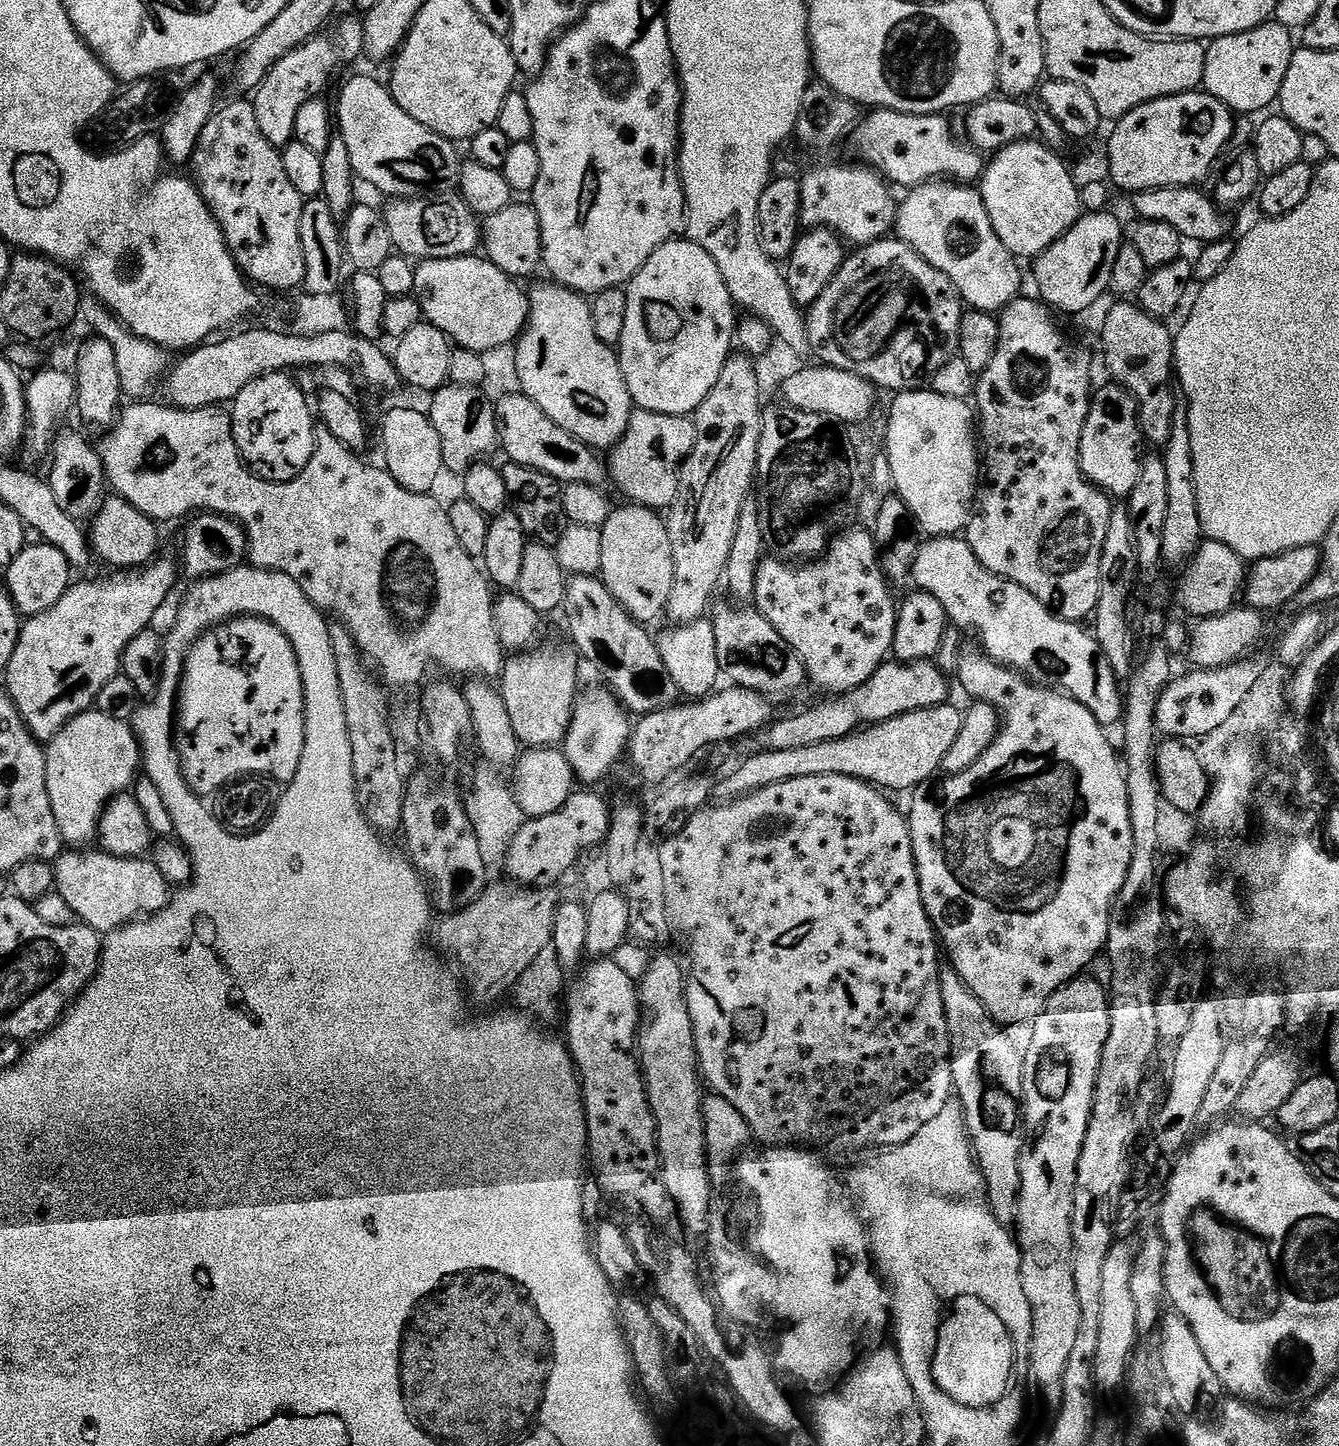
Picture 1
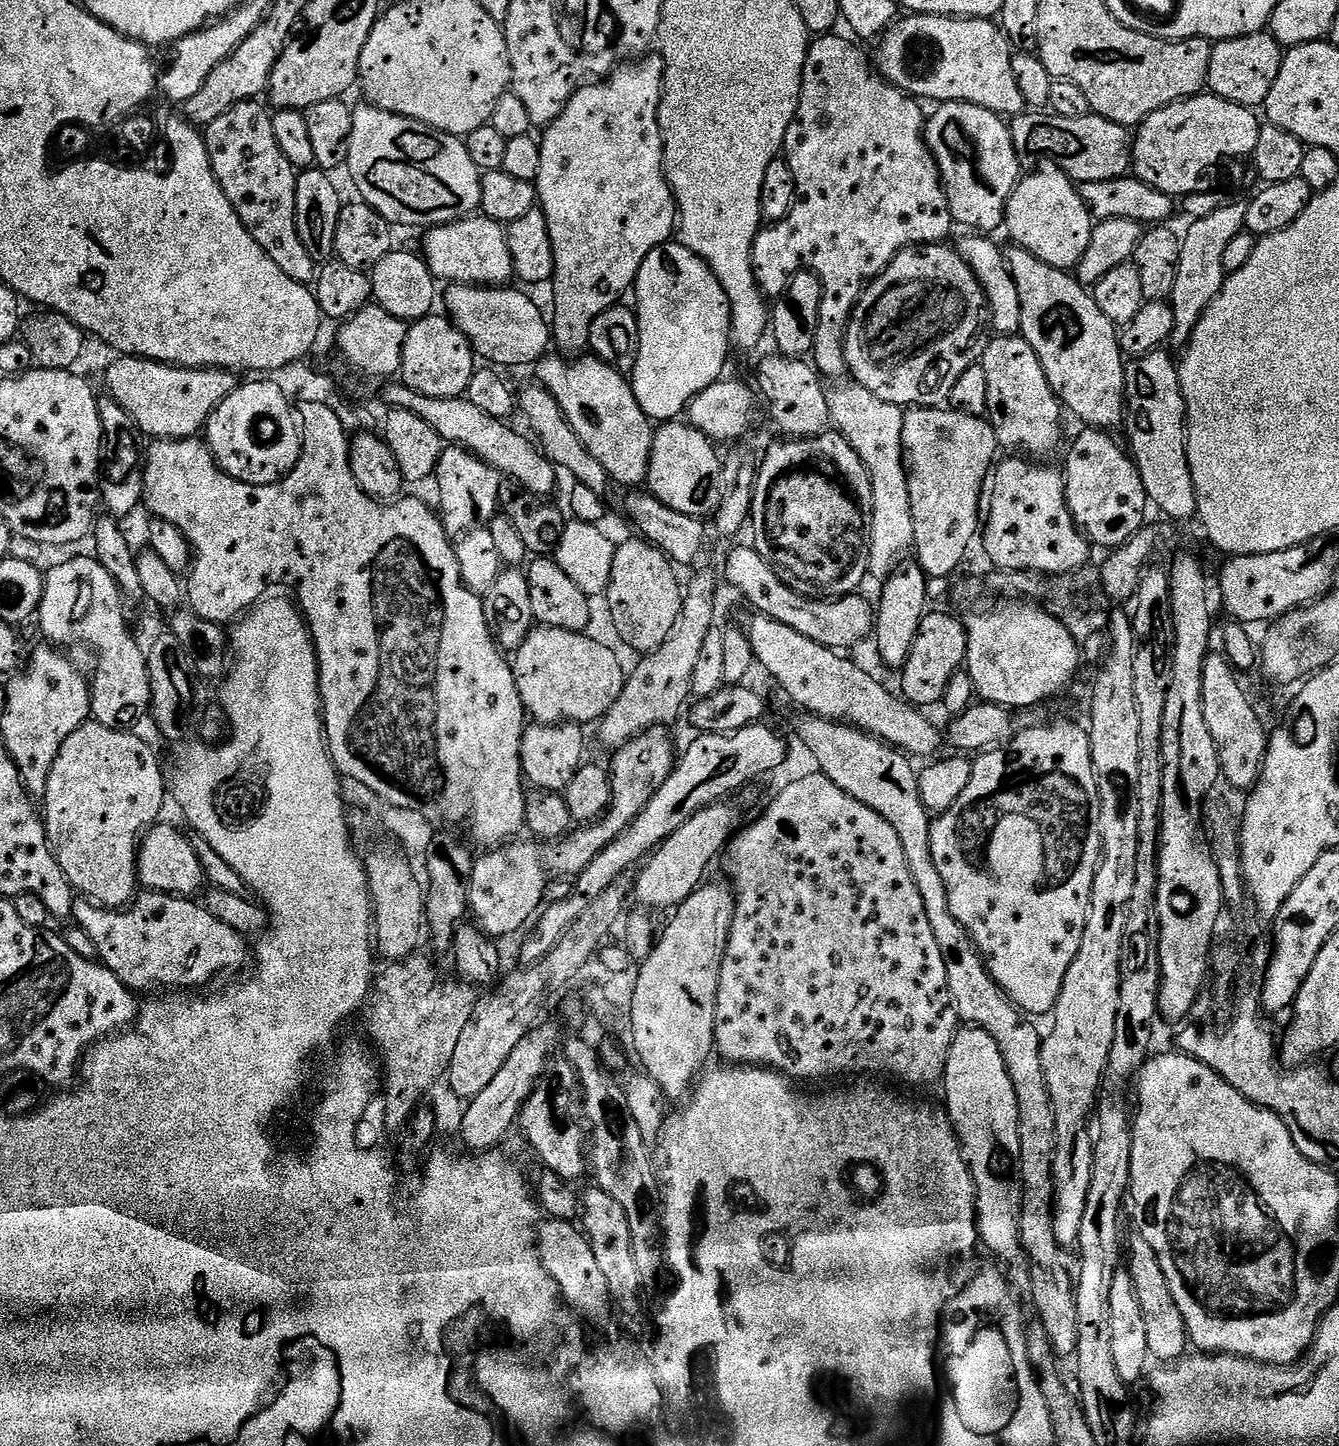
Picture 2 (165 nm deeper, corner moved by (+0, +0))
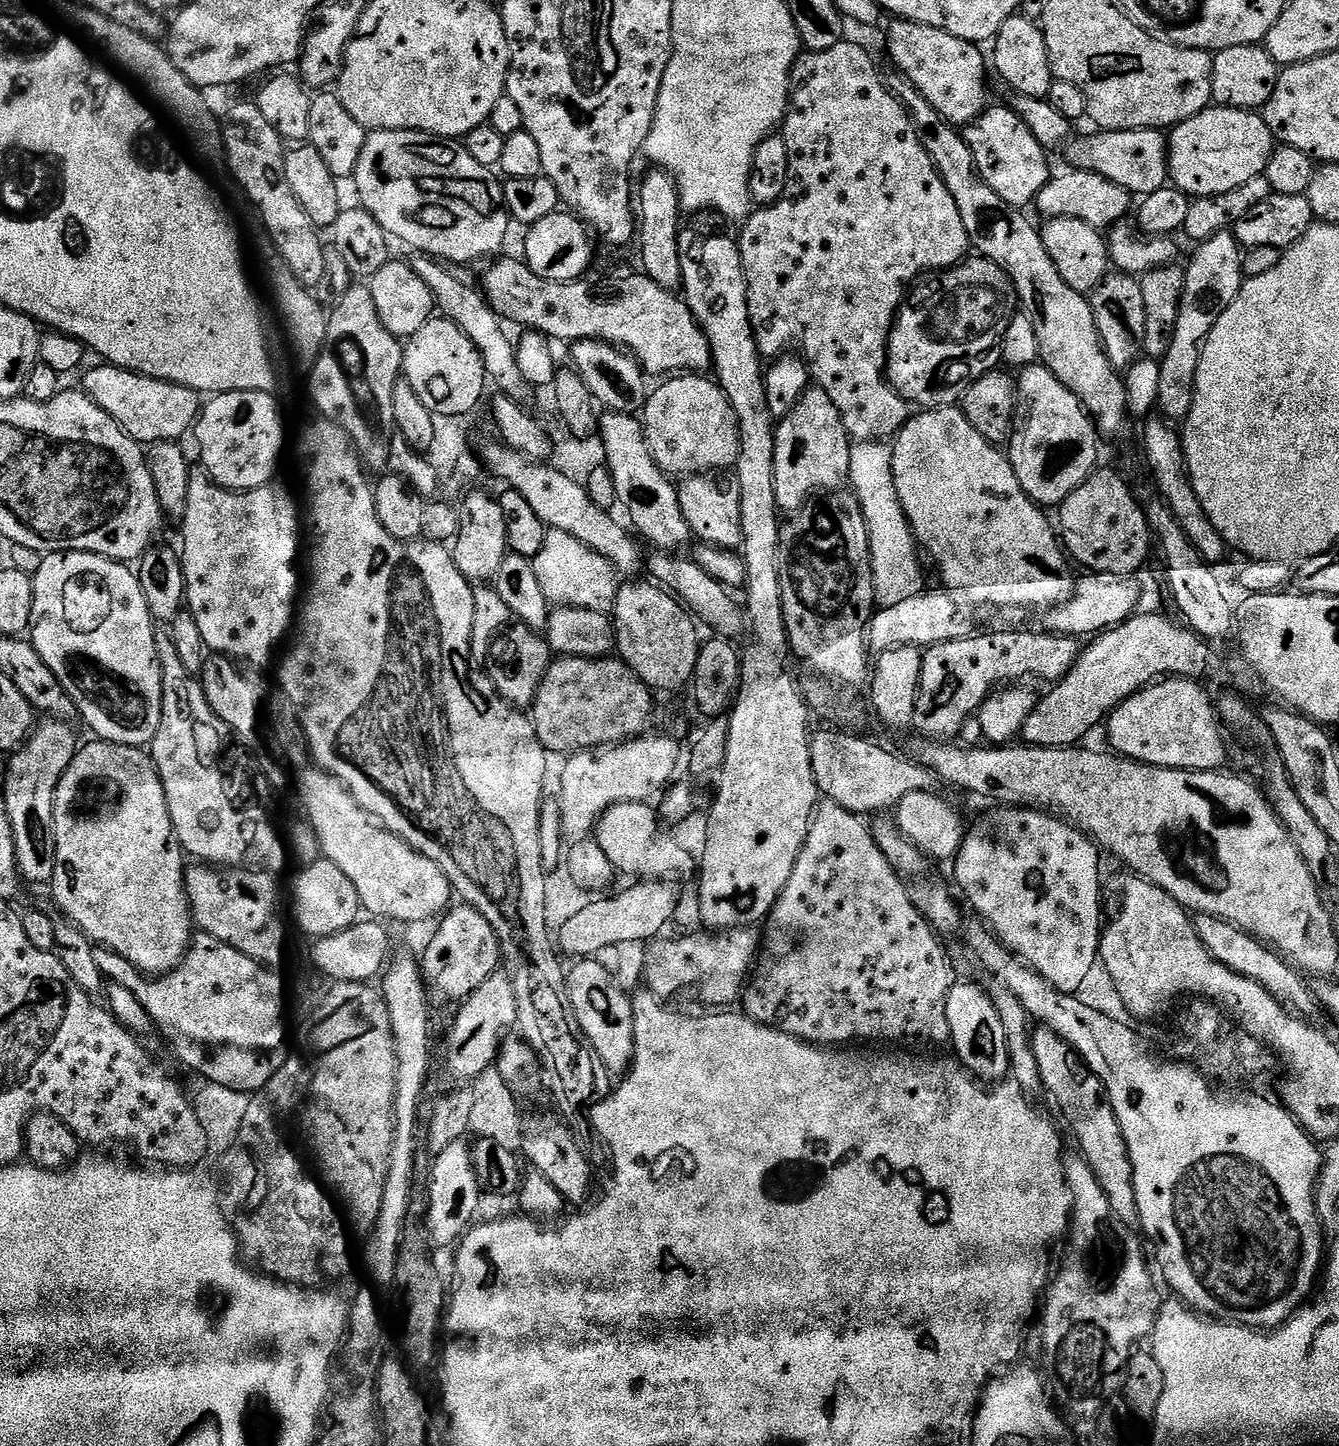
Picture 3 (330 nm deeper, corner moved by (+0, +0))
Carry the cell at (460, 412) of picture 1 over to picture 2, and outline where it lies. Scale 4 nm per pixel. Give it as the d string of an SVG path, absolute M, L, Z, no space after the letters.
M448 446L440 453L434 481L440 487L440 508L444 528L449 537L459 538L470 530L487 526L500 508L500 482L502 474L487 461L459 446Z

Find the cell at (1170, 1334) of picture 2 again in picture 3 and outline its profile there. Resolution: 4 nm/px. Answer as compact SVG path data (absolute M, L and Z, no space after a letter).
M1038 1026L1033 1029L1031 1046L1038 1063L1038 1074L1043 1091L1052 1092L1064 1120L1070 1131L1076 1135L1079 1155L1094 1170L1098 1186L1110 1202L1113 1217L1121 1225L1132 1226L1139 1221L1138 1198L1134 1194L1134 1170L1122 1134L1122 1126L1108 1101L1108 1091L1102 1082L1085 1066L1075 1051L1064 1039L1058 1037L1049 1028Z

